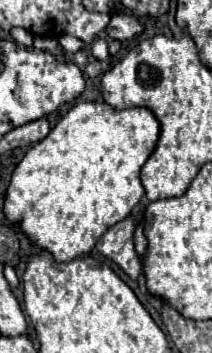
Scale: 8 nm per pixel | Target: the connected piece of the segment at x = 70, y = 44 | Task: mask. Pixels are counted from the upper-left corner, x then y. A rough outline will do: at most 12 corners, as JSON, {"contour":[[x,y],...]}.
{"contour":[[73,35],[59,39],[67,53],[77,53],[85,47],[81,39]]}

